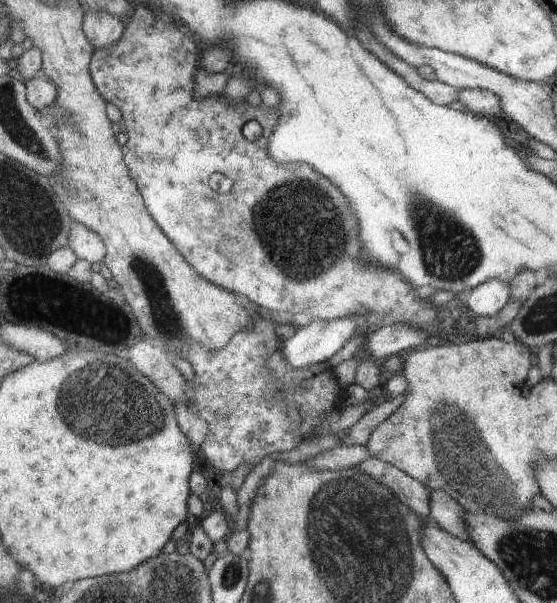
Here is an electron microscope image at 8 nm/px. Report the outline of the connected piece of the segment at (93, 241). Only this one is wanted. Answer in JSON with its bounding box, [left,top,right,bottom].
[68,222,106,263]

